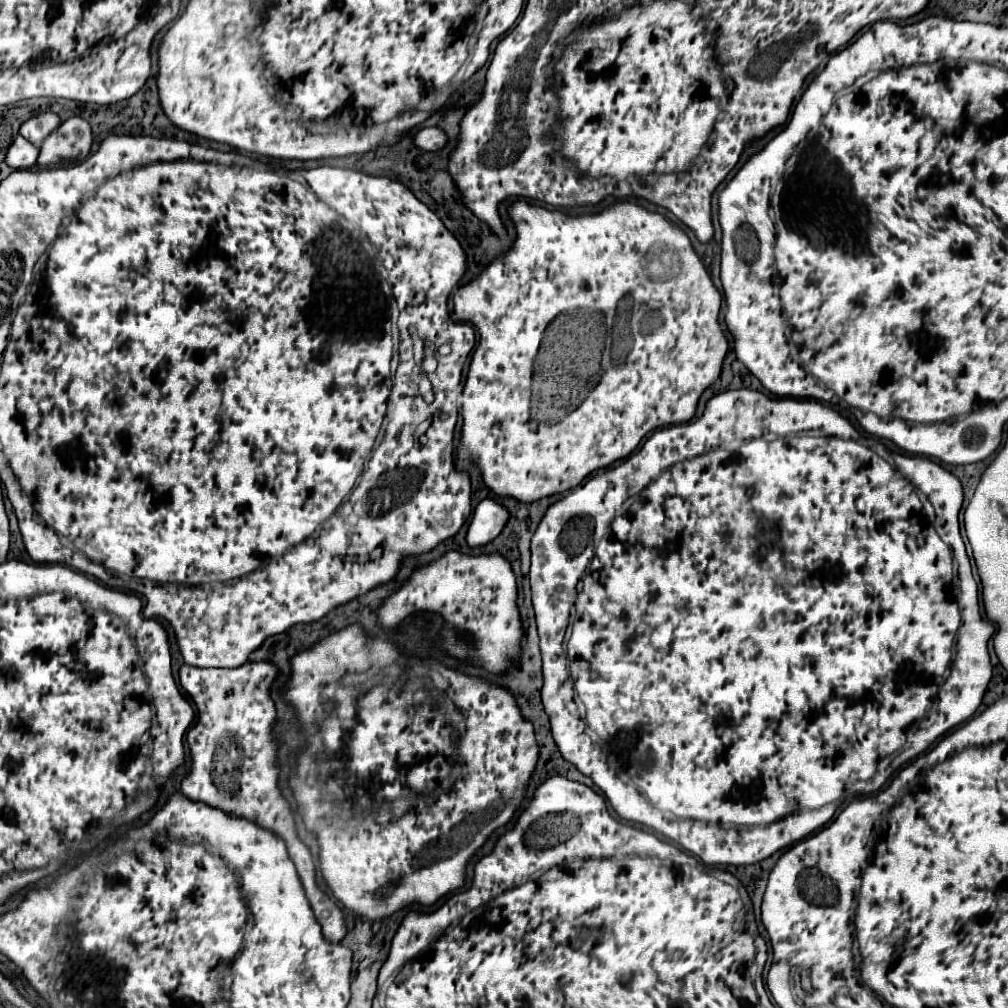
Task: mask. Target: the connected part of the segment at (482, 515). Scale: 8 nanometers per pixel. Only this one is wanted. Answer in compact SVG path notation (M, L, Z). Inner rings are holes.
M484 498L474 510L474 516L468 528L468 536L466 536L468 544L470 546L488 544L502 532L508 518L510 518L510 512L506 506L498 504L492 498Z

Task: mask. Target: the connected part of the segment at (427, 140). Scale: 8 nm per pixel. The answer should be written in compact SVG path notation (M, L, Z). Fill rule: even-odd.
M422 128L422 130L418 130L418 132L414 134L412 142L414 142L414 146L418 146L420 150L430 150L430 152L434 152L434 150L444 148L444 144L446 144L446 134L444 134L440 128Z

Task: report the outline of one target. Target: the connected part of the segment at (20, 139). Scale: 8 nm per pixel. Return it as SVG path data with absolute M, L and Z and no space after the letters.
M16 136L8 154L6 154L6 164L12 166L14 170L34 168L36 160L38 160L38 154L40 154L40 148L30 144L24 136Z

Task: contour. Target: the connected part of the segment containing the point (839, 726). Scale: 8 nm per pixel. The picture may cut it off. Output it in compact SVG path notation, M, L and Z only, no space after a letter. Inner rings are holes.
M740 388L740 390L728 390L728 392L722 392L722 394L716 394L716 396L712 396L712 398L710 398L710 400L708 400L708 402L706 402L706 406L704 406L704 414L702 414L702 416L700 416L700 418L696 418L696 420L692 420L692 422L686 422L686 424L674 424L674 426L668 426L668 428L662 428L662 430L656 430L656 432L654 432L654 434L652 434L652 436L650 436L650 438L648 438L648 440L646 440L646 442L644 442L644 446L642 446L642 448L640 448L640 450L638 450L638 451L637 451L637 452L636 452L636 454L633 454L633 455L631 455L631 456L630 456L630 457L628 457L628 458L626 458L626 459L623 459L623 460L619 460L619 461L617 461L617 462L615 462L615 464L614 464L614 465L612 465L612 466L610 466L610 467L607 467L607 468L604 468L604 470L598 470L598 472L594 472L594 474L592 474L592 476L590 476L590 478L586 478L586 482L584 482L584 484L582 484L582 486L576 486L576 488L574 488L574 490L570 490L570 492L568 492L568 494L566 494L566 496L564 496L564 498L560 498L560 500L556 500L556 502L554 502L554 504L552 504L552 506L550 506L550 508L548 508L548 510L546 510L546 514L544 514L544 518L542 518L542 520L540 520L540 524L538 524L538 528L536 528L536 532L534 532L534 536L532 536L532 566L530 566L530 586L532 586L532 604L534 604L534 614L536 614L536 624L538 624L538 634L540 634L540 650L542 650L542 662L544 662L544 666L542 666L542 670L544 670L544 686L542 686L542 704L544 704L544 712L546 712L546 714L548 714L548 718L550 718L550 724L552 724L552 736L554 736L554 742L556 742L556 746L558 746L558 750L560 750L560 754L562 754L562 758L564 758L564 760L568 760L568 762L570 762L570 764L574 764L574 766L576 766L576 768L578 768L578 770L580 770L580 772L582 772L582 774L584 774L584 776L588 776L588 778L592 778L592 782L594 782L594 784L596 784L596 786L598 786L598 788L600 788L600 790L602 790L602 792L604 792L604 794L606 794L606 798L608 798L608 800L610 800L610 804L612 804L612 808L614 808L614 810L616 810L616 814L618 814L618 816L620 816L620 818L622 818L622 820L628 820L628 822L638 822L638 824L644 824L644 826L648 826L648 828L652 828L652 830L656 830L656 832L658 832L658 834L662 834L662 836L666 836L666 838L670 838L670 840L674 840L674 842L678 842L678 844L680 844L680 846L682 846L682 848L686 848L686 850L688 850L688 852L692 852L692 854L696 854L696 856L700 856L700 858L702 858L702 860L704 860L704 862L706 862L706 864L734 864L734 866L740 866L740 864L756 864L756 862L760 862L760 860L764 860L764 858L770 858L770 856L772 856L772 854L774 854L774 852L778 852L778 850L782 850L782 848L786 848L786 846L790 846L790 844L796 844L796 842L800 842L800 840L804 840L804 838L806 838L806 836L810 836L810 834L812 834L812 832L816 832L816 830L820 830L820 828L822 828L822 826L824 826L824 824L828 824L828 820L830 820L830 818L832 818L832 814L834 814L834 810L836 810L836 806L830 806L830 810L832 810L832 812L828 812L828 814L824 814L824 806L828 806L828 804L832 804L832 802L836 802L836 800L840 800L840 798L842 798L842 796L846 796L846 798L848 798L848 790L852 790L852 786L854 786L854 784L856 784L856 782L866 782L866 780L872 780L872 776L874 776L874 774L876 774L876 770L878 770L878 764L880 764L880 760L884 760L884 758L888 758L888 756L890 756L890 754L894 754L894 752L896 752L896 750L902 750L902 746L904 746L904 744L906 744L906 738L908 738L908 730L912 730L912 726L914 726L914 724L916 724L916 722L920 722L920 726L918 726L918 730L916 730L916 732L914 732L914 734L912 734L912 738L910 738L910 740L912 740L912 744L910 744L910 748L904 748L904 750L902 750L902 752L900 752L900 756L898 756L898 758L894 758L894 770L896 770L896 768L898 768L898 766L902 766L902 764L904 764L904 762L908 762L908 760L912 760L912 758L914 758L914 756L918 756L918 754L920 754L920 752L924 752L924 750L926 750L926 748L928 748L928 746L930 746L930 744L932 744L932 742L934 742L934 740L936 740L936 738L938 738L938 736L942 736L942 734L944 734L944 732L950 732L950 730L952 730L952 728L956 728L956 726L960 726L960 724L962 724L962 722L966 722L966 720L968 720L968 718L970 718L970 716L972 716L972 714L974 714L974 712L976 712L976 710L978 710L978 706L980 706L980 702L982 702L982 696L984 696L984 692L986 692L986 686L988 686L988 682L990 682L990 678L992 678L992 664L990 664L990 656L988 656L988 640L990 640L990 638L992 638L992 634L994 634L994 626L992 626L992 624L990 624L990 622L986 622L986 620L984 620L984 618L982 618L982 616L980 616L980 606L978 606L978 586L976 586L976 580L974 580L974 576L972 576L972 566L970 566L970 560L968 560L968 556L966 556L966 548L964 548L964 542L962 542L962 536L960 536L960 526L958 526L958 512L960 512L960 508L962 508L962 486L960 486L960 480L958 480L958 478L956 478L956 476L952 476L952 473L951 473L951 472L949 472L949 471L948 471L948 470L946 470L946 469L945 469L945 468L944 468L944 467L943 467L943 466L942 466L942 465L940 465L940 464L936 464L936 462L933 462L933 461L932 461L932 460L928 460L928 458L920 458L920 456L906 456L906 454L892 454L892 458L894 458L894 462L896 462L896 468L892 468L892 466L890 466L890 464L888 464L888 462L886 462L886 460L882 460L882 458L880 458L880 456L878 456L878 454L874 454L874 452L872 452L872 450L868 450L868 448L866 448L866 446L864 446L864 445L863 445L863 444L861 444L861 443L860 443L860 442L858 442L858 441L855 441L855 440L860 440L860 442L864 442L864 436L862 436L862 434L860 434L860 432L858 432L858 430L856 430L856 428L854 428L854 424L852 424L852 422L850 422L850 420L848 420L848 418L844 418L844 416L842 416L842 414L838 414L838 412L836 412L836 410L832 410L832 408L828 408L828 406L822 406L822 404L820 404L820 402L814 402L814 400L794 400L794 398L772 398L772 396L766 396L766 394L764 394L764 392L758 392L758 390L748 390L748 388ZM802 430L818 430L818 432L822 432L822 434L826 434L826 436L824 436L824 438L818 438L818 436L806 436L806 434L804 434L804 436L800 436L800 432L802 432ZM914 488L918 488L918 490L922 490L922 492L924 492L924 494L926 494L926 496L928 496L928 500L930 500L930 504L932 504L932 506L934 506L934 512L936 512L936 526L932 526L932 522L930 522L930 520L928 520L928 516L922 516L922 512L924 512L924 506L922 506L922 502L920 502L920 498L918 498L918 494L916 494L916 492L914 492ZM584 516L586 516L586 518L588 518L588 520L592 520L592 522L594 522L594 524L584 524ZM957 574L958 574L958 580L960 580L960 590L962 590L962 596L960 596L960 607L959 607L959 605L958 605L958 604L956 604L956 601L957 601L957 597L958 597L958 596L957 596L957 595L958 595L958 593L959 593L959 589L958 589L958 586L957 586ZM572 604L576 604L576 610L578 610L578 614L580 614L580 618L578 618L578 620L576 620L576 621L574 621L574 622L572 622L572 621L571 621L571 619L570 619L570 608L572 608ZM568 616L569 616L569 620L570 620L570 624L569 624L569 625L572 625L572 628L571 628L571 631L572 631L572 633L571 633L571 637L570 637L570 639L569 639L569 641L568 641L568 642L567 642L567 643L564 643L564 640L565 640L565 636L564 636L564 632L566 632L566 631L567 631L567 627L568 627L568 626L569 626L569 625L568 625ZM954 634L956 634L956 658L954 658L954 662L952 662L952 668L950 668L950 676L948 676L948 680L946 680L946 682L944 682L944 672L946 672L946 668L948 668L948 664L950 664L950 654L952 654L952 642L954 642ZM586 728L590 728L590 736L592 736L592 742L594 742L594 744L596 744L596 748L598 748L598 746L600 746L600 748L598 748L598 750L602 750L602 754L600 754L600 752L590 752L590 738L588 738L588 732L586 732Z

